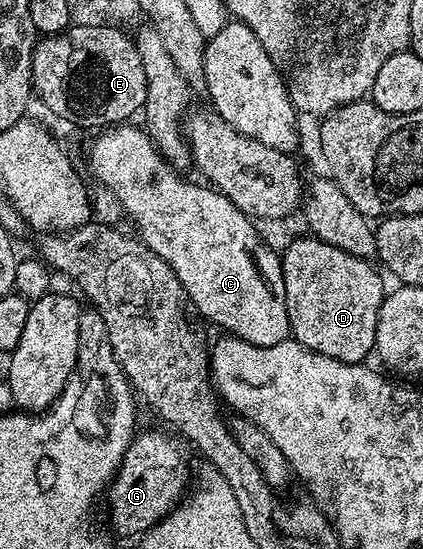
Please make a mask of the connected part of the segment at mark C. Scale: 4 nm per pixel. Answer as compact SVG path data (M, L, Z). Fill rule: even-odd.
M116 124L100 133L103 135L91 146L91 170L105 185L111 186L124 212L135 221L138 237L157 252L161 260L171 265L177 280L181 280L190 305L192 302L223 332L254 346L281 344L291 337L283 264L280 255L271 251L274 249L264 241L260 231L255 231L256 223L210 185L183 182L184 175L159 155L159 149L151 142L146 129L139 127L138 130L131 125L135 124Z

